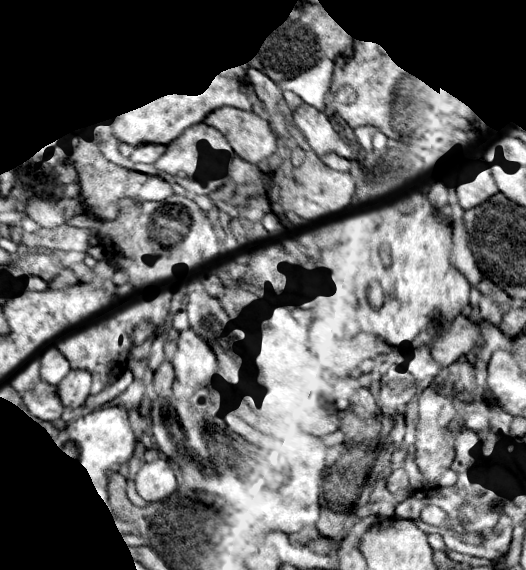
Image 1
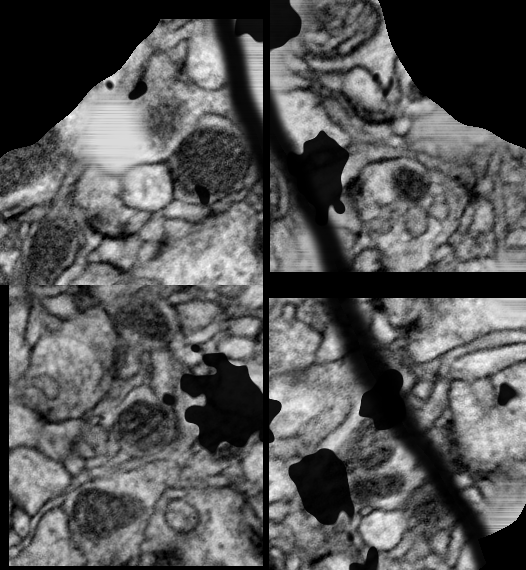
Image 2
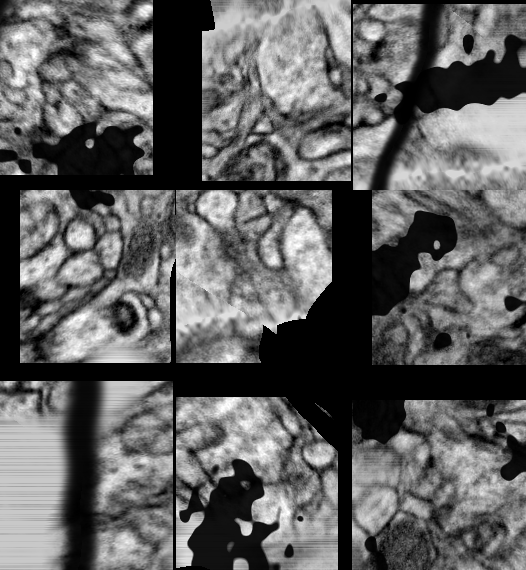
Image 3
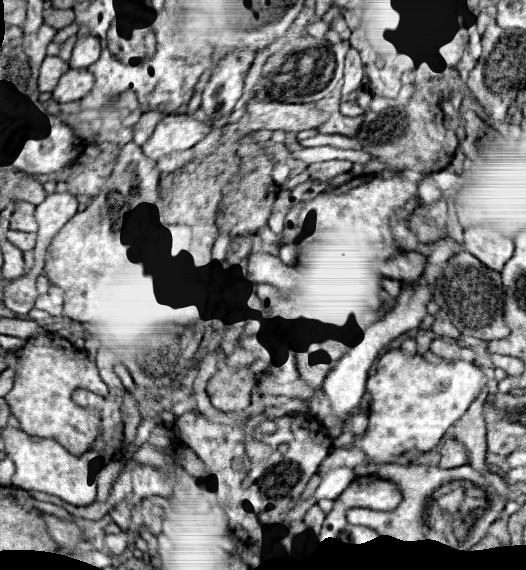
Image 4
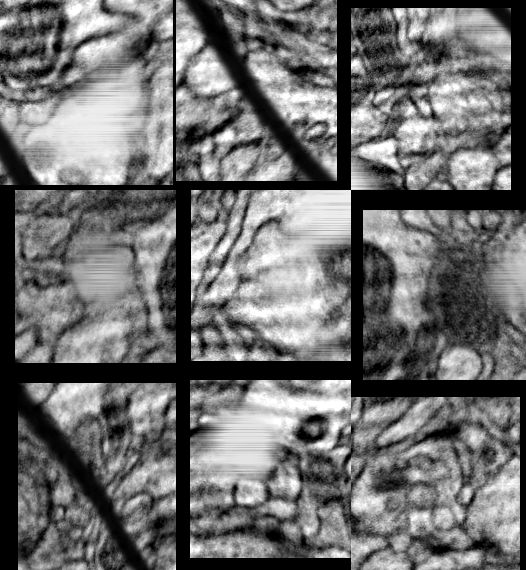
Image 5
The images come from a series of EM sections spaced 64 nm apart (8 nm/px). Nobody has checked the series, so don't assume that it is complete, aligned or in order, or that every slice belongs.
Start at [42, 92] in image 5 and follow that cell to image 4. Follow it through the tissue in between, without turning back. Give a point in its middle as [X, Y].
[453, 456]

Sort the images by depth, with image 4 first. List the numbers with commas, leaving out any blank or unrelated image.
4, 3, 2, 5, 1

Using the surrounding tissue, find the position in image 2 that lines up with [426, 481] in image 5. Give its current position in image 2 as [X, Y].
[428, 212]

